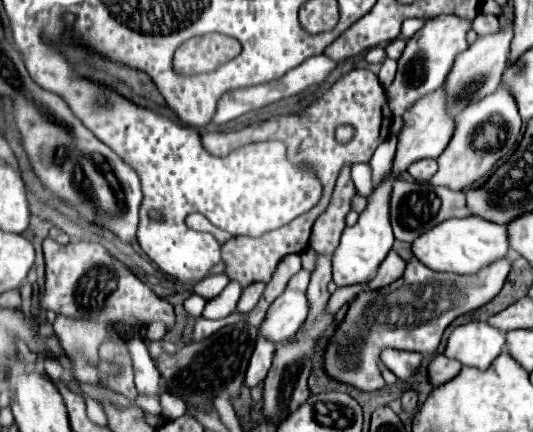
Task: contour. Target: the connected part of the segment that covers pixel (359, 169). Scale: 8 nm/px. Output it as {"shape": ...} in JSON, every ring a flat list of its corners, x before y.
{"shape":[[352,164,352,182,356,192,368,196,372,192,372,172,368,164]]}

